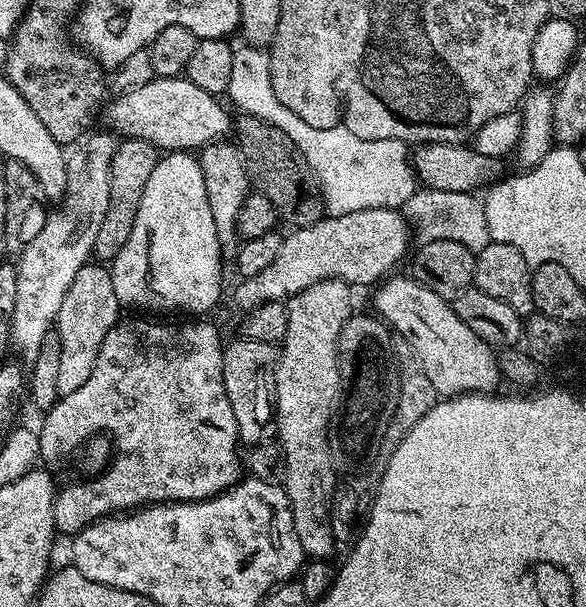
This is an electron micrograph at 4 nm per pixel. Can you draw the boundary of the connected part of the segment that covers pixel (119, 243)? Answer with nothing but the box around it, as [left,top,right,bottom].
[93,138,159,263]

